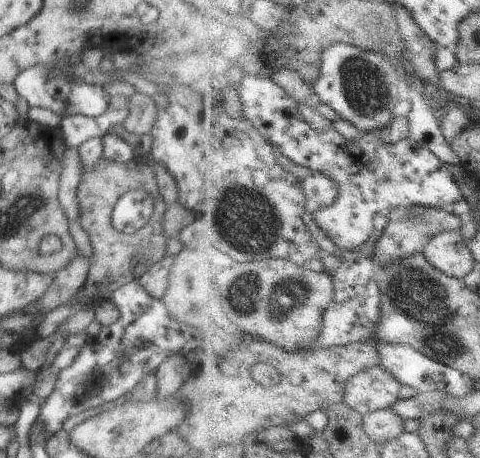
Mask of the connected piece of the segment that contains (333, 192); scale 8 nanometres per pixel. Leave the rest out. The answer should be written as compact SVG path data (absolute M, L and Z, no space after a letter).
M313 173L303 182L308 199L306 215L309 220L319 209L333 207L335 201L339 201L339 197L341 197L337 181L327 177L327 175L323 175L323 173Z

